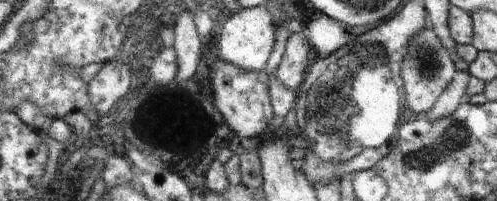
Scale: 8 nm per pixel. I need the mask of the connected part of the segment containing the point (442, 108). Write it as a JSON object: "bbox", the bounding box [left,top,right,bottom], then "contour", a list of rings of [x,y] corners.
{"bbox":[422,71,471,121],"contour":[[[459,71],[451,85],[440,96],[436,105],[422,118],[426,118],[428,121],[449,118],[463,103],[468,103],[470,98],[467,96],[467,89],[471,77],[470,72]]]}

